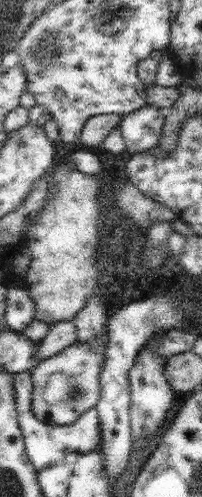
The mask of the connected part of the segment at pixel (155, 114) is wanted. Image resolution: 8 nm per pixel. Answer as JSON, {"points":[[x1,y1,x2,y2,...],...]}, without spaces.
{"points":[[144,106,121,117,119,123,126,151,131,155,154,148,163,136,165,123,162,110,154,106]]}

